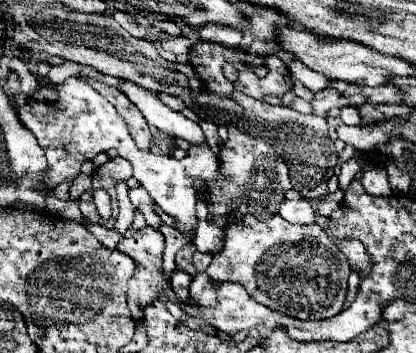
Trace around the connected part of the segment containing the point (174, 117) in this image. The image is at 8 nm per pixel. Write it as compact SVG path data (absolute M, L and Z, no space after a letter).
M125 80L119 84L119 90L139 108L139 112L145 116L145 120L159 128L163 134L171 138L183 138L187 142L205 142L203 130L197 122L185 118L181 112L173 112L169 106L161 102L161 98L155 92L143 90L135 82Z

